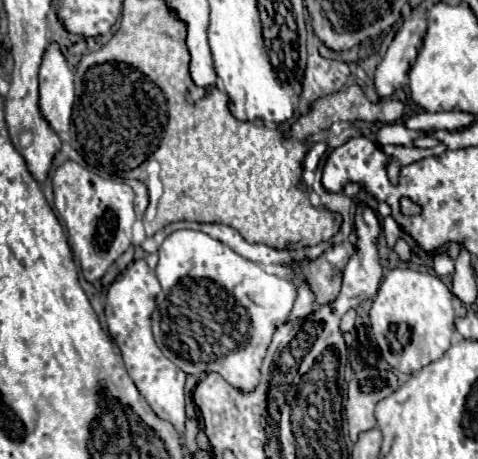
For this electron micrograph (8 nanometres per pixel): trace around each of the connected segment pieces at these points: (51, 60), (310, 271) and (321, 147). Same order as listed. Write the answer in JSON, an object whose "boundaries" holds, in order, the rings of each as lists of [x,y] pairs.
{"boundaries":[[[[52,43],[40,67],[38,107],[54,133],[60,135],[70,129],[74,99],[74,71],[68,67],[60,47]]],[[[324,255],[316,261],[304,261],[304,263],[294,263],[294,269],[304,275],[304,279],[312,285],[316,293],[316,303],[332,303],[336,295],[340,293],[340,283],[342,283],[342,271],[340,267],[332,265]]],[[[314,143],[314,145],[310,145],[308,151],[306,151],[306,155],[304,155],[304,159],[302,159],[302,167],[308,169],[308,171],[316,171],[316,167],[318,167],[324,151],[326,151],[326,143]]]]}

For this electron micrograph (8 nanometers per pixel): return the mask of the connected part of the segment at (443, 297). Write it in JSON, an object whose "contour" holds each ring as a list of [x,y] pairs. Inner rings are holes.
{"contour":[[[392,269],[384,277],[370,309],[370,325],[374,337],[380,339],[384,359],[402,373],[414,373],[440,359],[450,347],[456,329],[454,321],[450,289],[436,275],[416,269]]]}

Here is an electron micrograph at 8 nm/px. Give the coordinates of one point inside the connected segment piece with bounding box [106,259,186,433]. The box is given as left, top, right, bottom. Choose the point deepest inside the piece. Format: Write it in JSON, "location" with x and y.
{"location":[130,300]}

